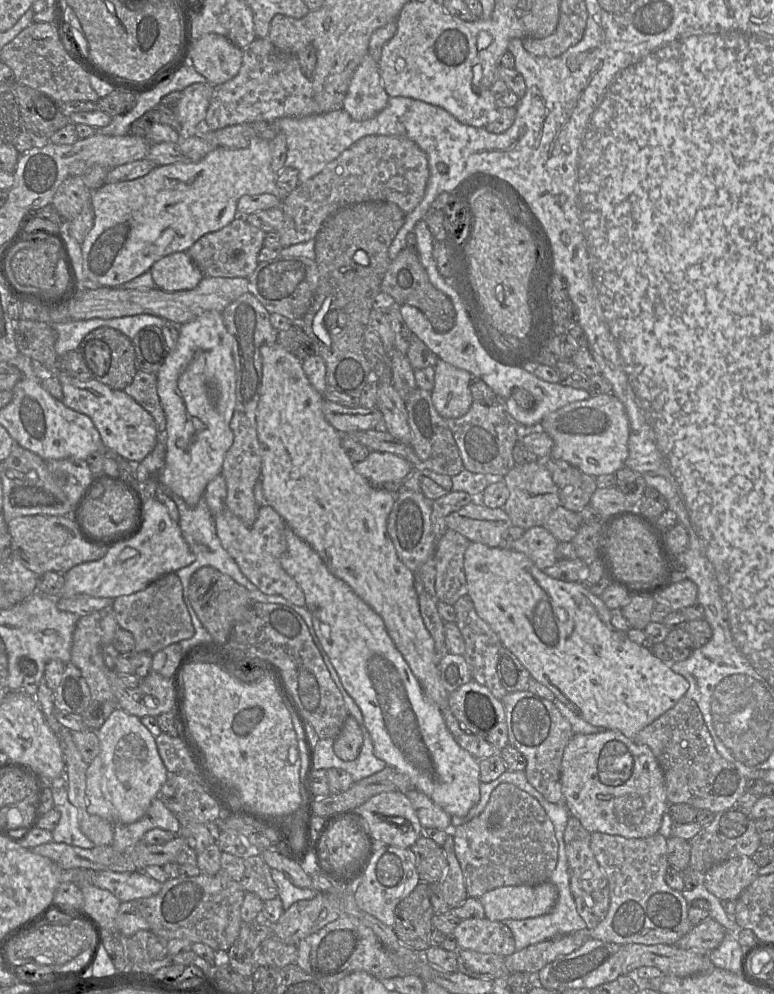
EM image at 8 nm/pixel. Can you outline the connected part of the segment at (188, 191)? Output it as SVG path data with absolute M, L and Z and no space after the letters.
M257 136L246 148L217 147L196 163L157 166L143 177L104 184L92 193L94 225L81 244L84 280L99 287L121 287L148 272L163 257L186 252L205 234L230 224L239 216L237 203L242 196L268 193L283 201L289 193L277 187L278 175L273 172L271 161L269 141Z

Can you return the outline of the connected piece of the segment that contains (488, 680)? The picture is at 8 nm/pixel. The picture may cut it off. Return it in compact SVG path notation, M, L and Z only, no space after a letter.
M468 594L461 596L453 607L456 612L455 623L457 624L465 642L463 657L469 665L473 680L488 688L495 698L502 700L508 693L501 685L496 672L496 664L502 643L501 640L488 623L481 619L477 614L474 603Z

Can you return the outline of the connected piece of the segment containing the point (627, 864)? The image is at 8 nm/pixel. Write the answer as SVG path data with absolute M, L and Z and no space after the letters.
M602 832L591 833L590 847L609 883L610 904L605 918L592 930L591 939L623 944L673 945L693 927L688 919L689 903L681 892L669 887L665 875L669 867L667 838L655 834L646 838L625 838Z

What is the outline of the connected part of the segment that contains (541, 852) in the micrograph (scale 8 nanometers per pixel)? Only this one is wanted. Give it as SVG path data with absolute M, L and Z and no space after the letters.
M500 783L492 792L489 797L489 801L483 812L468 820L468 821L456 821L453 827L450 829L450 834L454 838L454 848L456 857L460 863L464 878L467 893L469 897L479 898L484 893L502 886L514 886L514 885L526 885L534 886L549 880L552 872L555 870L558 861L558 841L555 836L555 830L552 821L548 817L546 811L541 806L536 798L521 790L517 786L511 783Z

